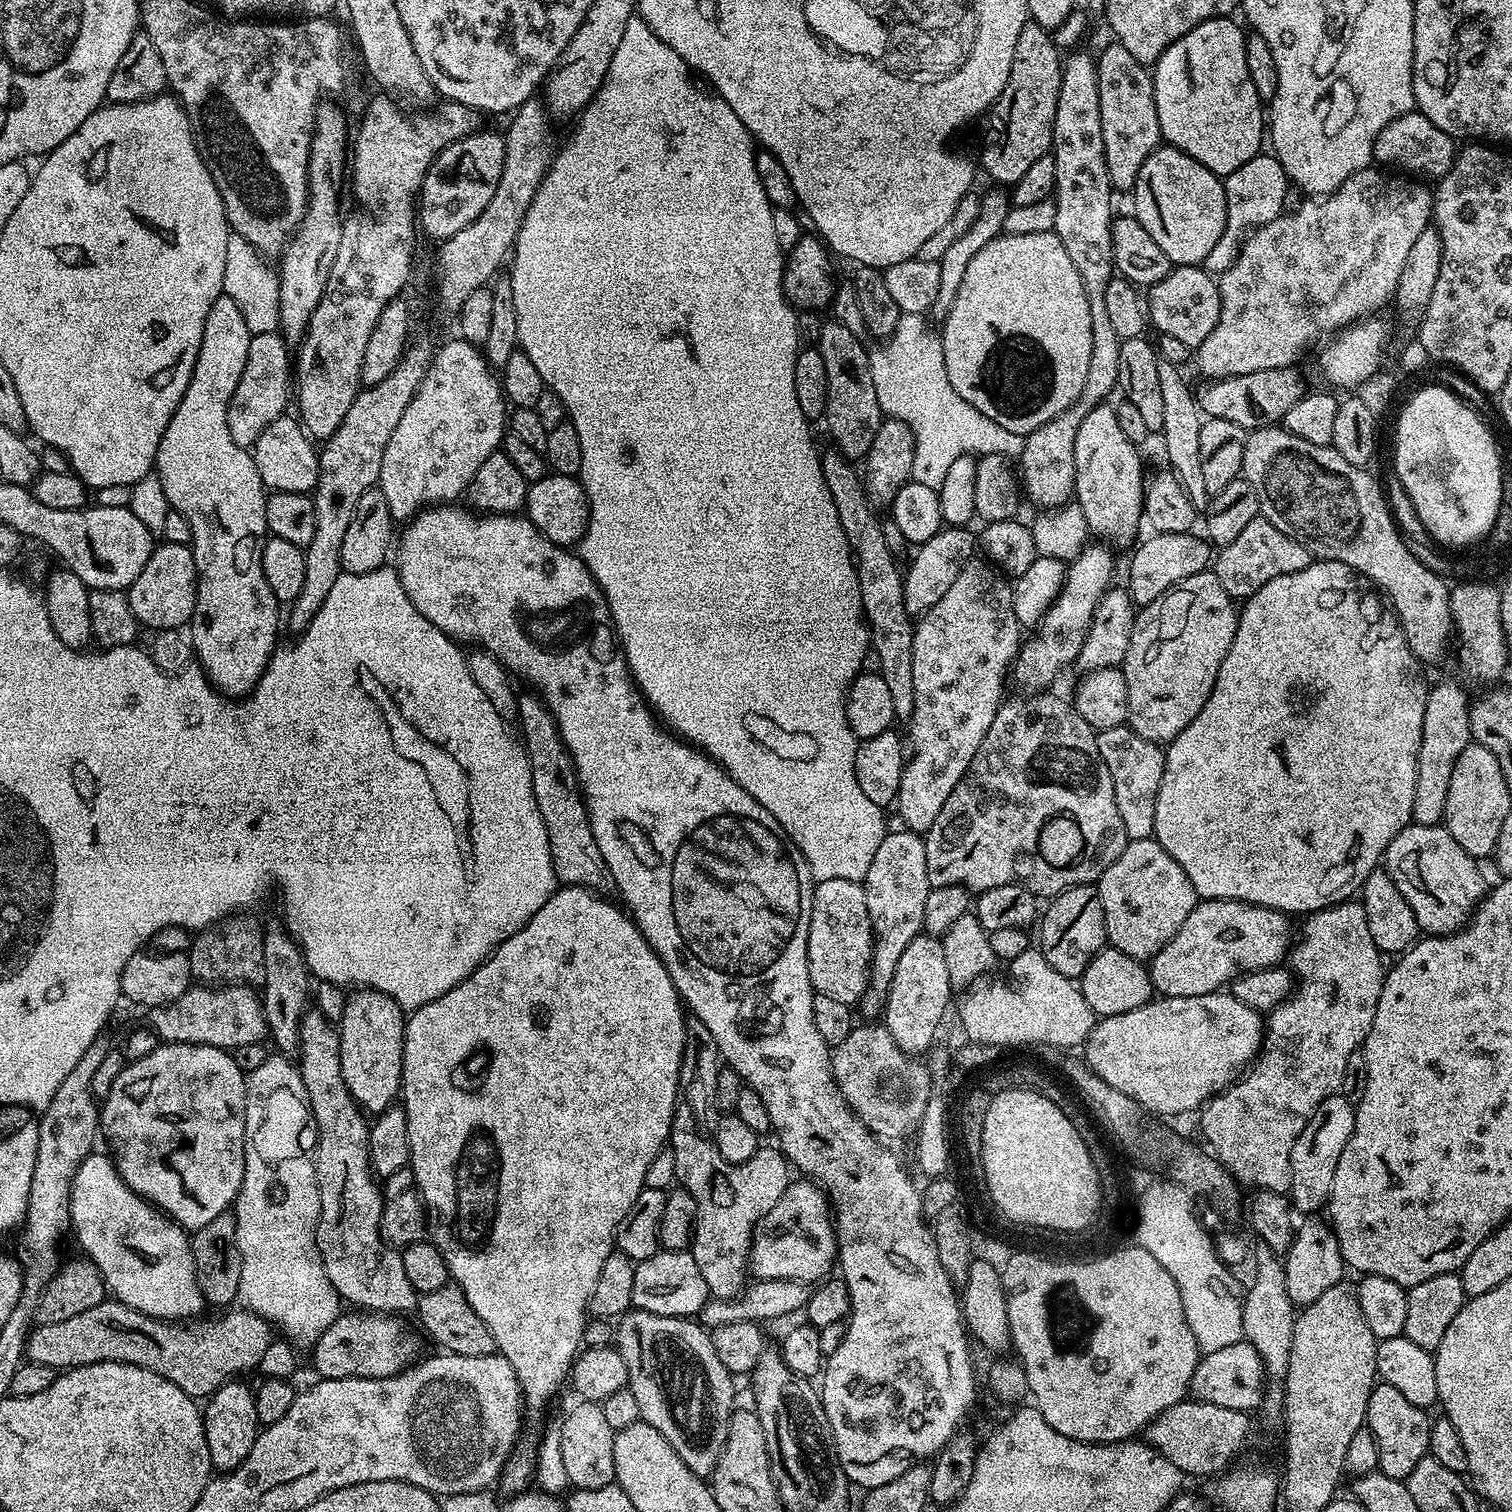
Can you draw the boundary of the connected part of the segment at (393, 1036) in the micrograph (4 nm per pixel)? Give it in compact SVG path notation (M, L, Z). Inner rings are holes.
M356 988L351 993L346 1002L346 1010L342 1014L342 1018L338 1021L338 1031L340 1033L340 1065L342 1066L342 1078L346 1082L346 1086L350 1090L350 1094L356 1099L356 1103L364 1109L368 1114L379 1114L386 1109L393 1107L397 1103L398 1097L401 1095L402 1089L402 1050L404 1049L404 1026L406 1023L405 1009L398 1006L398 1002L394 1002L394 998L390 998L386 994L382 994L373 988Z

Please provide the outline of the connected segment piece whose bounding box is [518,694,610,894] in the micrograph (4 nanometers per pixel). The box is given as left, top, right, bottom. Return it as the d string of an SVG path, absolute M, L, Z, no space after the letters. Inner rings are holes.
M521 695L518 725L524 731L522 743L528 753L534 798L542 818L546 822L546 834L550 838L550 854L554 862L554 874L561 885L573 888L590 888L594 892L607 893L610 888L608 867L594 842L590 830L588 808L578 787L576 768L568 747L562 742L558 726L539 695Z

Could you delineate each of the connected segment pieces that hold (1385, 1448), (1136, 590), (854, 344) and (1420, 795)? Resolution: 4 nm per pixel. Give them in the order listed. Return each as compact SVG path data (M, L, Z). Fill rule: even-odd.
M1380 1382L1373 1387L1368 1403L1366 1427L1374 1434L1374 1442L1378 1442L1379 1472L1389 1475L1390 1478L1407 1481L1410 1470L1414 1470L1414 1466L1418 1466L1418 1462L1422 1462L1422 1458L1429 1455L1428 1443L1430 1442L1432 1420L1428 1415L1429 1413L1425 1409L1414 1406L1414 1402L1410 1402L1402 1393L1394 1390L1394 1386Z
M1195 531L1182 534L1157 532L1149 535L1149 540L1142 541L1141 539L1135 545L1136 553L1133 554L1132 561L1128 564L1128 581L1126 581L1133 604L1143 606L1154 602L1154 598L1170 590L1178 582L1205 571L1209 567L1214 556L1213 549L1203 535L1200 535L1201 537L1196 535Z
M829 319L829 324L820 328L818 347L822 354L822 363L826 365L826 406L824 416L828 420L828 432L832 435L832 444L844 457L852 462L864 458L870 450L871 442L879 430L882 421L878 394L874 394L874 378L870 374L868 361L869 349L864 348L861 337L840 323Z
M1444 680L1431 685L1426 698L1426 714L1422 718L1422 746L1418 750L1418 778L1414 778L1414 810L1412 823L1422 826L1440 824L1446 810L1446 793L1450 791L1450 774L1454 774L1454 762L1458 754L1473 743L1470 730L1470 696L1460 684Z

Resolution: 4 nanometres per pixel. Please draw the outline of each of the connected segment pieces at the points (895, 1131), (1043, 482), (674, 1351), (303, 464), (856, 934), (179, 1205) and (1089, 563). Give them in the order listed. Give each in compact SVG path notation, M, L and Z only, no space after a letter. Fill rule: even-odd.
M866 1023L862 1028L853 1027L850 1038L831 1049L836 1085L856 1117L875 1136L885 1141L911 1137L920 1125L927 1100L933 1096L932 1076L915 1055L908 1055L899 1048L883 1023Z
M1072 50L1072 52L1063 57L1062 67L1060 70L1060 89L1058 90L1058 106L1054 114L1054 126L1052 127L1052 146L1050 154L1056 163L1056 191L1054 199L1056 201L1056 213L1054 214L1054 231L1056 237L1062 242L1062 246L1066 246L1066 254L1070 254L1070 262L1074 262L1074 266L1078 270L1078 278L1082 278L1082 290L1086 290L1086 298L1090 302L1090 330L1092 337L1090 338L1090 366L1086 369L1086 386L1082 386L1082 394L1072 405L1062 414L1058 414L1058 418L1052 418L1050 422L1046 422L1042 426L1038 426L1038 430L1034 430L1031 434L1024 437L1024 449L1018 457L1018 476L1022 481L1022 492L1025 497L1028 496L1037 504L1037 509L1051 510L1060 508L1064 504L1069 503L1073 499L1076 490L1076 467L1074 466L1074 438L1078 434L1078 426L1082 426L1082 418L1086 418L1086 414L1090 414L1092 408L1097 408L1099 404L1108 398L1108 395L1113 391L1117 391L1120 379L1118 378L1118 354L1120 353L1120 339L1118 334L1114 334L1114 326L1110 323L1110 317L1106 311L1106 286L1111 282L1114 275L1114 246L1112 245L1112 221L1114 219L1114 211L1112 212L1112 195L1114 189L1110 182L1110 174L1106 166L1106 150L1102 142L1102 118L1100 117L1100 103L1098 102L1098 70L1096 69L1096 56L1088 52L1076 52L1080 50Z
M629 1310L619 1317L615 1325L614 1347L622 1354L626 1362L629 1390L638 1402L640 1420L654 1426L670 1446L702 1478L711 1477L714 1466L720 1461L722 1450L726 1446L730 1418L734 1411L732 1399L736 1392L732 1389L733 1373L722 1366L718 1354L714 1354L714 1342L709 1329L703 1323L682 1316L663 1316L639 1310Z
M285 414L270 422L266 430L262 430L251 453L265 489L276 494L282 492L308 494L315 489L320 473L318 448L295 415Z
M846 878L819 881L812 890L808 931L808 973L813 993L849 1006L855 1005L855 1000L857 1003L868 988L873 943L863 883Z
M161 1043L150 1054L132 1063L125 1063L124 1069L112 1080L108 1088L108 1097L103 1097L100 1110L100 1126L102 1136L108 1139L108 1144L113 1148L114 1163L123 1180L133 1190L143 1196L153 1205L159 1206L165 1213L170 1214L181 1228L195 1230L206 1226L219 1215L227 1213L236 1203L240 1188L244 1185L244 1135L246 1134L246 1118L248 1117L248 1081L246 1074L238 1066L235 1055L231 1051L206 1046L205 1044L169 1044Z
M1092 542L1067 565L1064 584L1055 602L1048 607L1044 617L1029 635L1033 636L1021 643L1020 654L1010 669L1011 675L1017 676L1024 683L1025 693L1035 694L1051 689L1056 675L1067 664L1068 667L1075 665L1076 655L1078 650L1082 650L1082 642L1086 642L1086 634L1090 630L1098 602L1114 584L1112 571L1116 568L1116 560L1111 551L1113 549L1103 543Z

